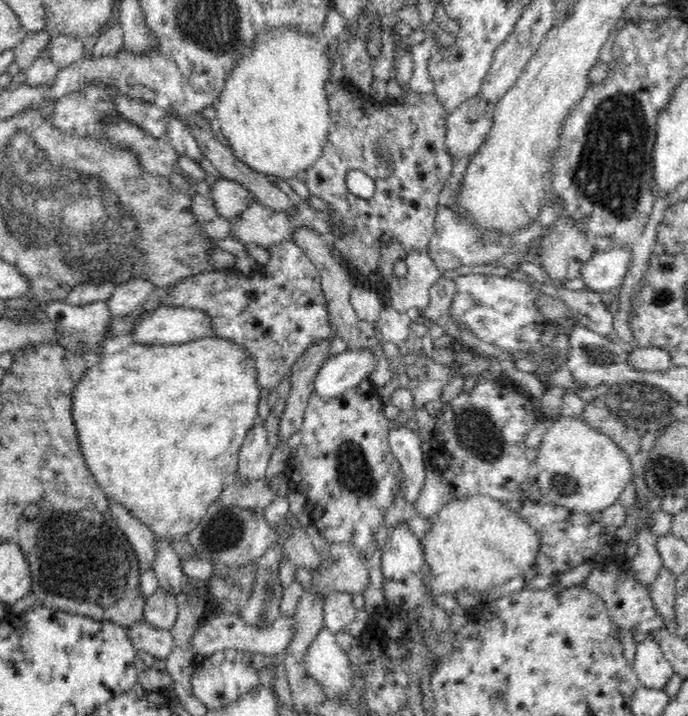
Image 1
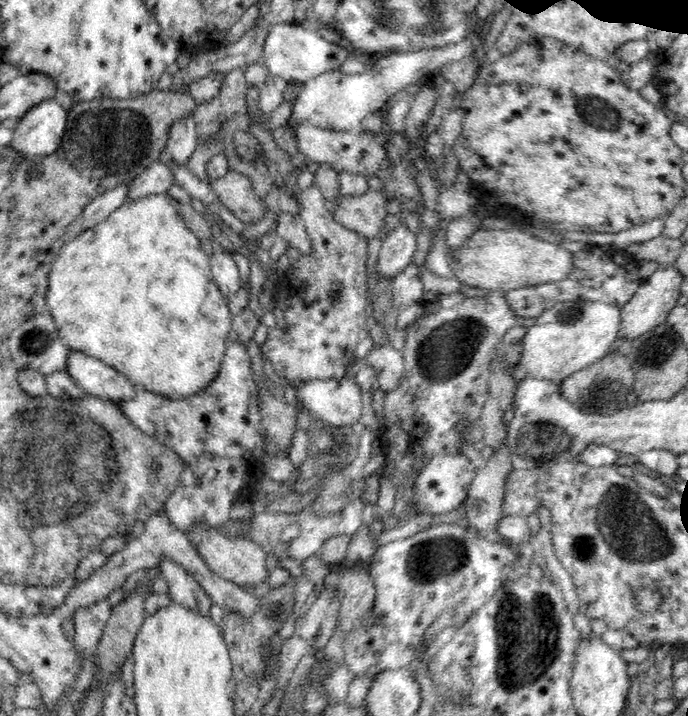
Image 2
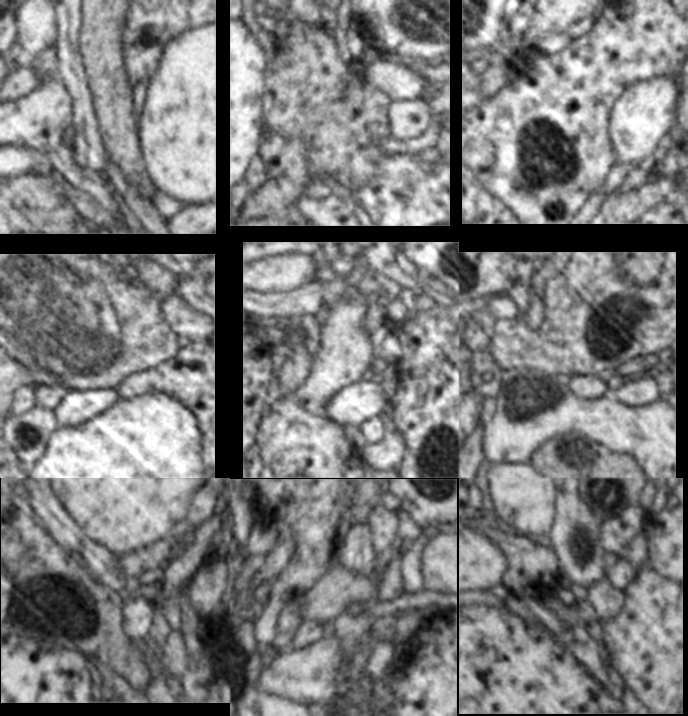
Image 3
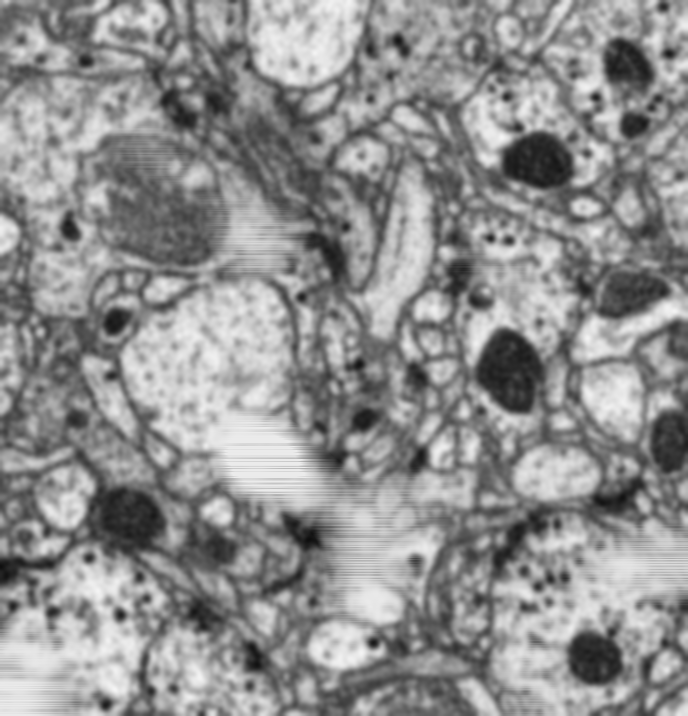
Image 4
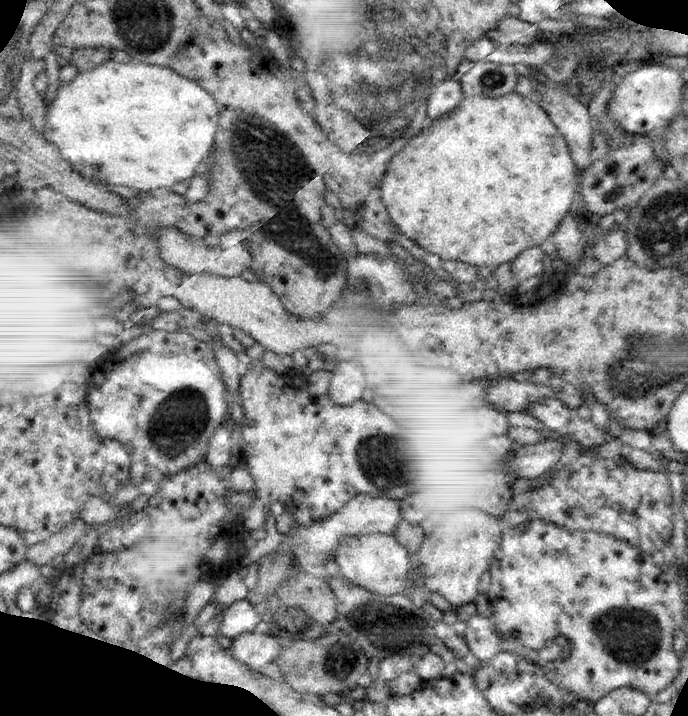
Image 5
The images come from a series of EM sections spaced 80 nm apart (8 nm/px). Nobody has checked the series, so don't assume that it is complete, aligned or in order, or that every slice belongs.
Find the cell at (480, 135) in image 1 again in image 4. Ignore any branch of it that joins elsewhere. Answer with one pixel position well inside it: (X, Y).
(509, 30)

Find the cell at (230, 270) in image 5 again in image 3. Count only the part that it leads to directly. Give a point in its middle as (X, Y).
(283, 273)

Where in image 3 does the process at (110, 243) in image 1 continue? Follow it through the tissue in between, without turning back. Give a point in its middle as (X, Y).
(4, 288)

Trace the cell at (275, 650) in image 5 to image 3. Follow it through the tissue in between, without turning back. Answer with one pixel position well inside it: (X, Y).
(639, 393)

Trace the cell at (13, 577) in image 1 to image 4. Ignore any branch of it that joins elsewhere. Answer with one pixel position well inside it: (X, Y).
(64, 495)

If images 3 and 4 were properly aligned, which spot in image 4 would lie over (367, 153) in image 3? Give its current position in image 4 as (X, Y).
(462, 65)

